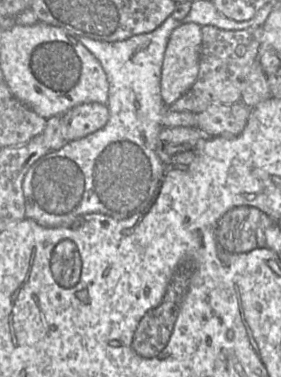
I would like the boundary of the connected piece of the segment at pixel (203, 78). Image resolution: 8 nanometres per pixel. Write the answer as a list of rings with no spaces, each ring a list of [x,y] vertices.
[[[201,26],[198,76],[188,92],[171,106],[178,112],[203,112],[212,105],[234,104],[241,102],[244,80],[255,61],[259,59],[262,40],[262,27],[249,27],[243,30],[225,30],[216,26]]]

